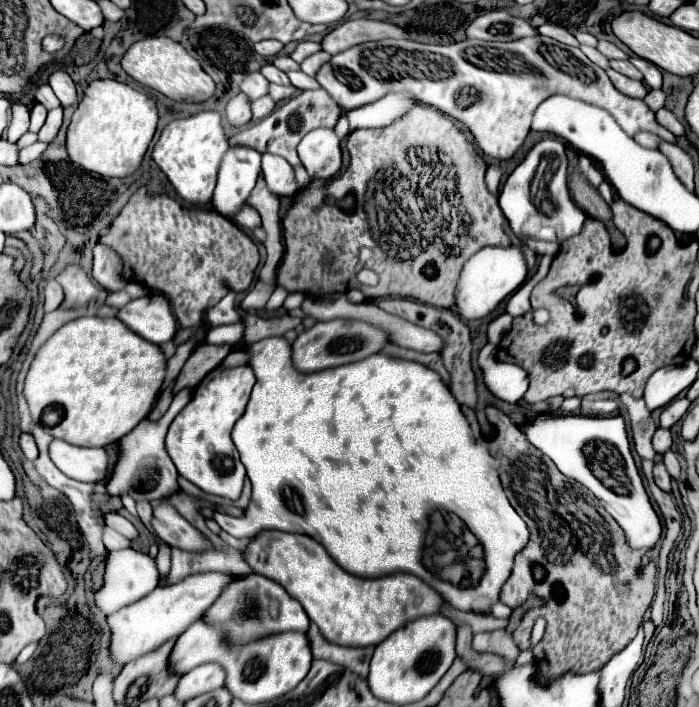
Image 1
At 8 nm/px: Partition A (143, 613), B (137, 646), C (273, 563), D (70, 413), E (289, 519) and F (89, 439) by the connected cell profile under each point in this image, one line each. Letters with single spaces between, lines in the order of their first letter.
A B
C
D F
E

